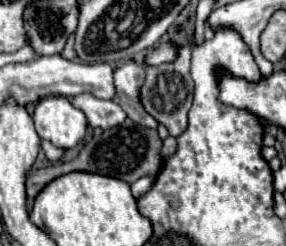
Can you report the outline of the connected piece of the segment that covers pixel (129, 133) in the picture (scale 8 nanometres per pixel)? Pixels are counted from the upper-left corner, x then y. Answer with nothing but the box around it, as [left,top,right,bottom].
[27,119,161,199]

